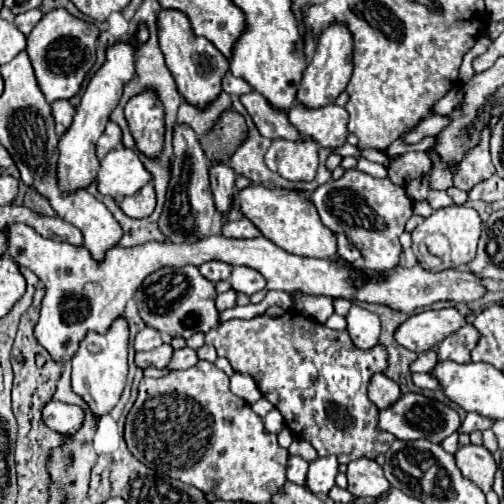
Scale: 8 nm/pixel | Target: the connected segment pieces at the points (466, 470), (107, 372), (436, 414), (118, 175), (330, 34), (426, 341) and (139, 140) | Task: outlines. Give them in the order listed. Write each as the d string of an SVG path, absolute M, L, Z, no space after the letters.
M462 446L458 448L456 456L456 466L460 468L460 472L472 480L484 494L488 494L492 490L492 482L494 482L494 472L496 472L496 460L492 458L490 450L486 450L484 446Z
M118 318L104 336L88 332L86 338L80 342L80 348L72 358L72 390L92 408L92 414L96 418L102 418L108 412L112 412L112 408L120 400L128 374L126 358L128 358L128 324L124 318Z
M410 392L410 394L402 394L394 404L380 410L378 428L384 430L384 432L390 432L398 440L428 438L432 442L442 442L446 436L450 436L452 432L456 432L460 428L460 418L446 404Z
M114 148L108 152L96 172L98 192L112 196L116 202L136 194L146 182L150 182L150 174L130 148Z
M332 24L322 32L322 36L316 44L316 54L314 54L312 62L308 64L308 68L304 70L304 78L298 88L298 102L302 102L304 106L310 106L310 108L326 106L326 104L334 102L340 92L346 90L350 76L352 76L352 36L350 36L348 28L344 28L340 24Z
M442 308L442 310L426 310L412 314L406 322L402 322L394 338L400 346L424 352L444 340L448 334L456 332L464 324L464 318L456 308Z
M146 90L130 98L124 114L136 148L148 158L158 158L164 148L164 108L156 94Z

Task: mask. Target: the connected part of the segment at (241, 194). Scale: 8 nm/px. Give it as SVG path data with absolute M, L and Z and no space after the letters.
M250 184L244 190L238 190L232 198L232 204L240 208L244 218L248 218L262 236L266 236L276 246L284 248L296 256L312 256L312 258L332 258L336 256L336 236L328 232L320 222L320 216L310 200L302 200L296 190L268 190L260 184Z

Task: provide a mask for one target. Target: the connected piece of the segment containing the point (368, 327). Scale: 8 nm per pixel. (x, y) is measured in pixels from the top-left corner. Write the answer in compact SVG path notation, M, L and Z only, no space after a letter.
M352 304L348 316L348 334L356 348L360 350L372 350L378 344L380 336L380 318L356 304Z

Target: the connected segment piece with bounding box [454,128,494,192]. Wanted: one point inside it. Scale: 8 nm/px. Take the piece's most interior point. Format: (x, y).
(476, 167)

